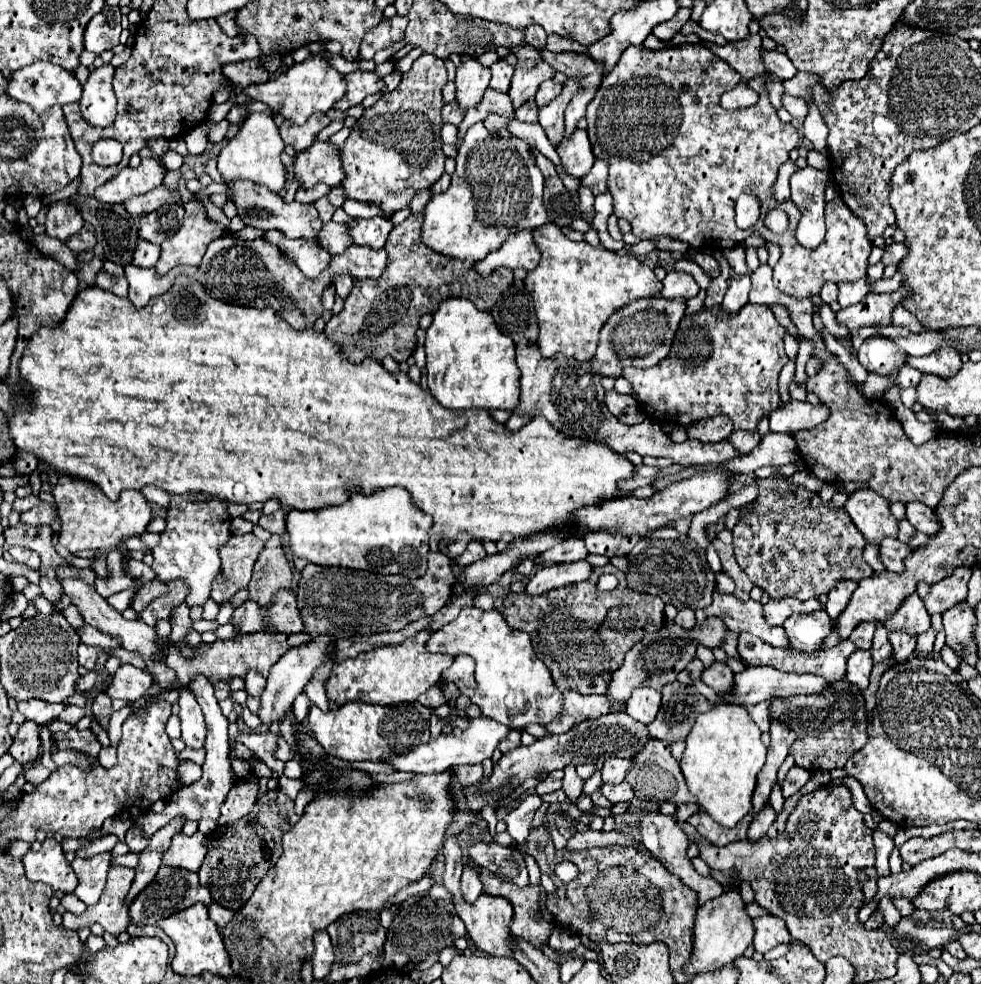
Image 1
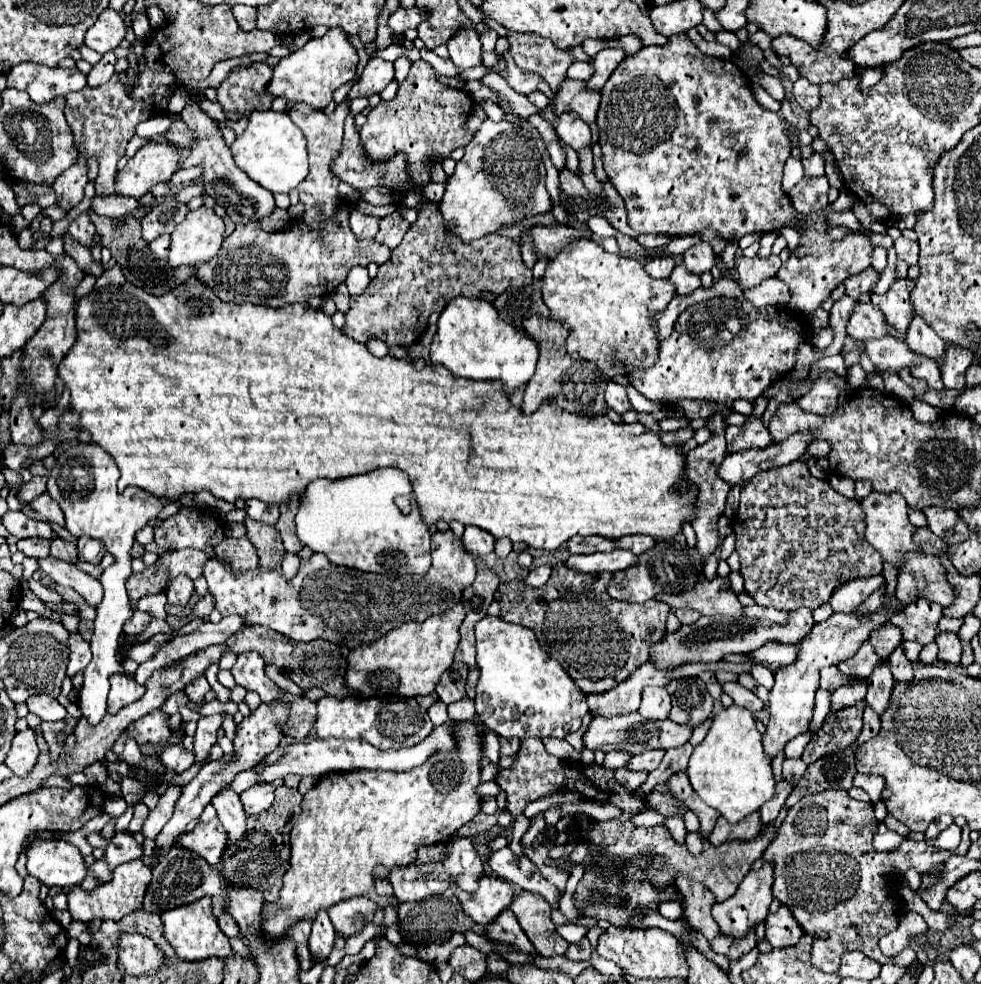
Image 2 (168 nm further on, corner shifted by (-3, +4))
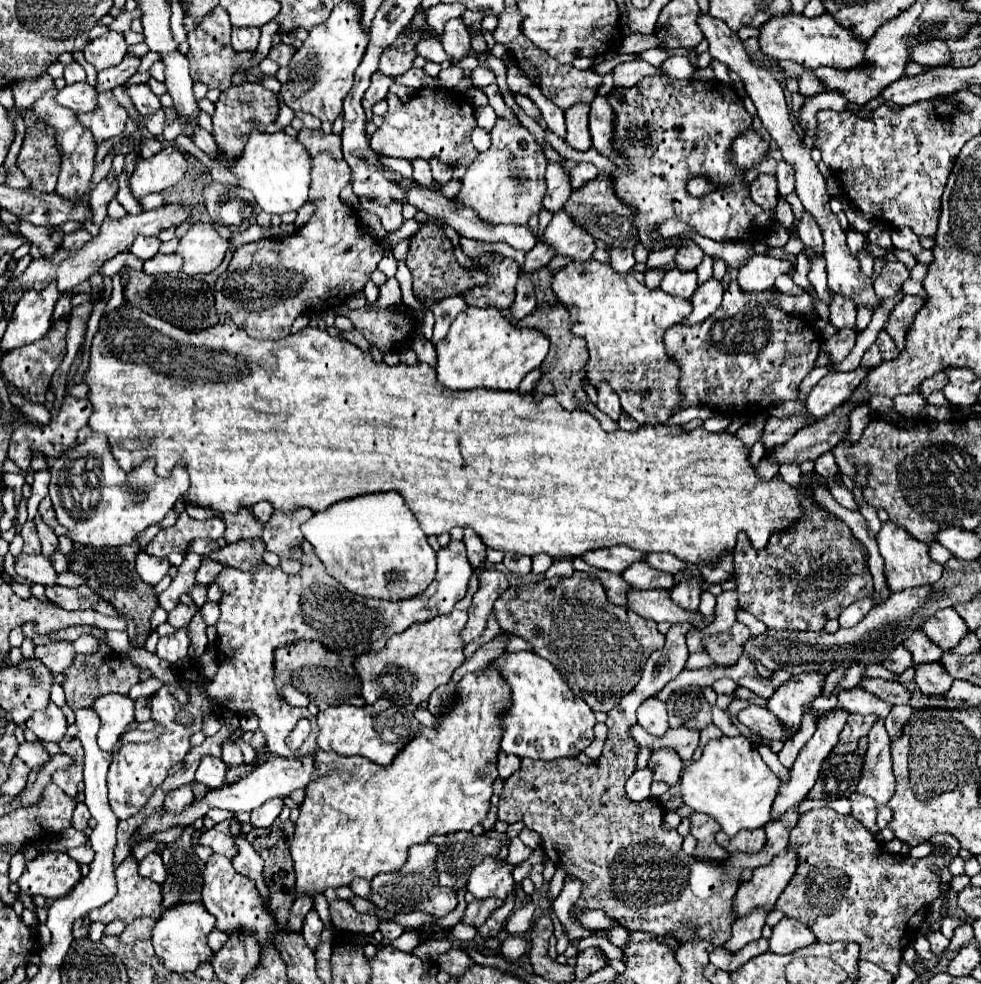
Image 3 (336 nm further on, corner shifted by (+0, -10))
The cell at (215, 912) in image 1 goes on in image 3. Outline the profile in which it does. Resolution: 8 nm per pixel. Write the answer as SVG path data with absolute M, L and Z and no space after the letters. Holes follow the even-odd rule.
M213 929L213 931L209 933L209 947L211 947L215 953L219 951L219 947L223 947L225 941L227 941L227 933L225 933L225 931Z

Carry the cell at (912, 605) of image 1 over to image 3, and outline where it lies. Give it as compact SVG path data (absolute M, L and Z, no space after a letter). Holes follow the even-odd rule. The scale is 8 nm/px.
M919 629L915 631L907 643L903 643L905 649L911 651L915 663L931 663L931 661L937 661L939 655L943 655L943 651L939 651L939 647L935 647L935 643L931 643L931 639Z

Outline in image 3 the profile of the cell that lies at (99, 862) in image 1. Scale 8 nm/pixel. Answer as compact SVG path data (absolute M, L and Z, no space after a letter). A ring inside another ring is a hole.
M151 853L151 855L147 855L145 859L139 861L139 873L143 877L149 877L149 879L157 881L159 885L165 883L165 879L167 879L167 869L161 861L161 855L157 855L157 853Z

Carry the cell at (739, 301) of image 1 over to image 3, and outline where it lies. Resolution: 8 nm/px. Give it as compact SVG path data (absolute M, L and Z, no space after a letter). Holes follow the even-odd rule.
M755 255L739 269L739 285L745 291L767 291L779 275L793 275L793 265L785 259Z

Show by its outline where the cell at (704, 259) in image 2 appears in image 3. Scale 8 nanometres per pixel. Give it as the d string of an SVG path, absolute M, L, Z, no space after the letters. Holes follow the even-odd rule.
M681 241L677 253L675 253L675 263L681 271L695 271L695 267L701 263L705 253L695 245L693 241Z

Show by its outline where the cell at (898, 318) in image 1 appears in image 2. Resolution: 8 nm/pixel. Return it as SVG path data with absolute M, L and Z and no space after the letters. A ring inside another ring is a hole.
M920 317L912 319L912 323L908 327L908 339L906 339L906 343L916 353L922 353L922 355L926 355L930 359L936 359L936 361L942 359L942 353L946 349L946 343Z

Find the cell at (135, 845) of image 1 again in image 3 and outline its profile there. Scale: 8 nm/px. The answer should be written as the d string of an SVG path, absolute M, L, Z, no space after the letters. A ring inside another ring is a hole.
M187 783L187 785L181 785L179 789L169 791L163 807L171 807L171 811L179 811L179 807L185 807L187 803L191 803L191 799L195 799L193 783Z

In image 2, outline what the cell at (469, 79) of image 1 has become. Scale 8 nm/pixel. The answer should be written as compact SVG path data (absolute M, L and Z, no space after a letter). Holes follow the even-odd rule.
M462 29L458 37L450 39L448 51L450 59L460 71L482 65L482 43L478 39L478 33L470 33L470 29Z

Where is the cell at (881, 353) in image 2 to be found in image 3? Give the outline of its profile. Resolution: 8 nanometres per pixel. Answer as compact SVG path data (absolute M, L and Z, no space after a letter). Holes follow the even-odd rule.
M871 345L871 347L865 351L863 359L861 359L861 367L869 367L869 369L873 369L873 367L877 367L881 361L883 361L883 359L881 359L879 347L877 347L877 345Z

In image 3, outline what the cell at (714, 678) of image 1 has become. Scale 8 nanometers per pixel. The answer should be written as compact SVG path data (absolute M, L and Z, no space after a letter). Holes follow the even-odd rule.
M749 705L747 709L743 709L737 719L747 725L751 731L755 731L757 735L771 739L771 741L787 741L791 739L797 729L787 729L783 727L783 723L767 709L767 707L759 707L759 705Z

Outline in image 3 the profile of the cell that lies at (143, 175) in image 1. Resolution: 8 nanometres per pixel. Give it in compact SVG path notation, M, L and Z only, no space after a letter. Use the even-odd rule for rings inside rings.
M175 145L163 147L151 159L141 159L131 177L133 197L139 199L175 185L187 171L187 165L187 157Z

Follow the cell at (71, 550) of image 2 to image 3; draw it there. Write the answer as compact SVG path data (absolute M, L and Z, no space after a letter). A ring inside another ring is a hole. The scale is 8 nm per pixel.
M37 515L35 519L35 527L37 527L37 533L39 533L39 539L41 539L41 547L43 547L43 555L49 557L53 551L57 551L57 535L51 531L51 527L47 527L41 519L41 515Z

